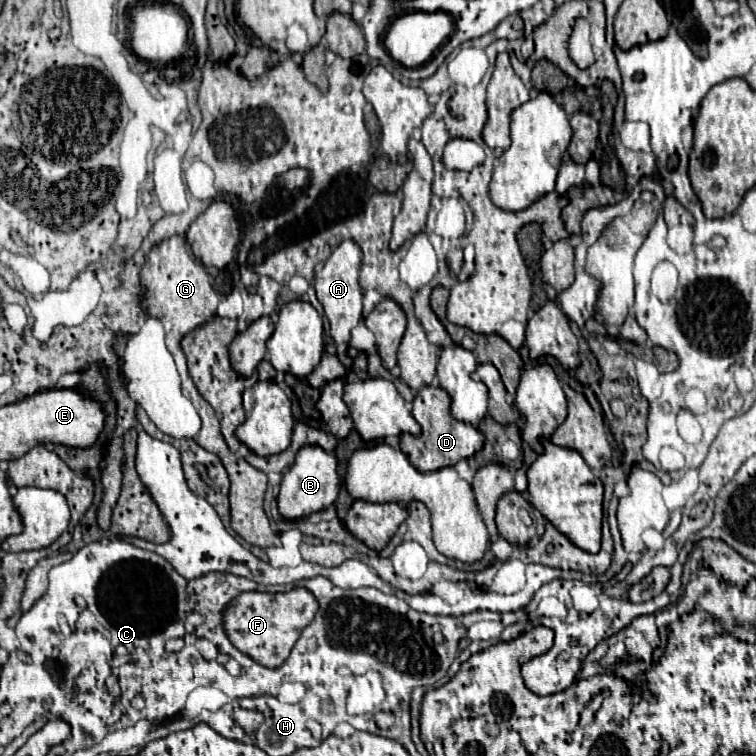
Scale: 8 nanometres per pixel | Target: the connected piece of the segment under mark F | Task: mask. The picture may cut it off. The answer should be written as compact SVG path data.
M293 588L281 594L243 592L223 614L225 632L235 648L267 668L277 668L287 660L301 630L311 624L317 608L317 600L307 588Z

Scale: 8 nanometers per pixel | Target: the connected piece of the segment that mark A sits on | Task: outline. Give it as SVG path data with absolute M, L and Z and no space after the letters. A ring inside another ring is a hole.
M343 240L327 258L321 272L315 274L315 284L313 284L317 290L317 300L323 304L325 316L329 318L329 326L331 326L329 332L337 346L337 356L345 368L351 368L351 358L347 356L351 330L359 324L361 312L363 312L363 302L361 302L363 290L359 286L359 266L361 266L361 248L353 240Z

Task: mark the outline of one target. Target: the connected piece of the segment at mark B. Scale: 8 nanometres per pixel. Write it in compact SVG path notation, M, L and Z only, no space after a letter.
M317 446L301 448L301 452L297 452L297 460L293 462L293 468L289 468L283 474L281 490L277 496L279 514L287 520L305 518L313 512L319 512L319 510L325 510L327 506L331 506L337 498L337 492L339 492L337 458L333 454L327 454L323 448L317 448Z

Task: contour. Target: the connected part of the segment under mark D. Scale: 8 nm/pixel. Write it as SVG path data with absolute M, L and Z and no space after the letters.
M425 386L423 390L417 392L413 400L413 416L423 430L421 430L421 436L401 434L399 448L409 456L411 464L421 472L455 466L461 458L473 456L483 446L483 434L471 424L455 420L449 412L449 404L451 404L449 394L443 388L435 388L435 386Z

